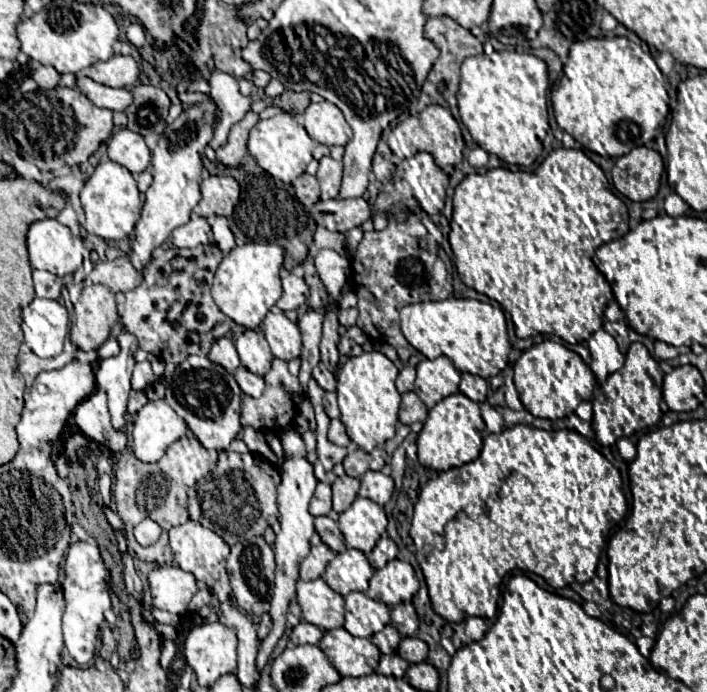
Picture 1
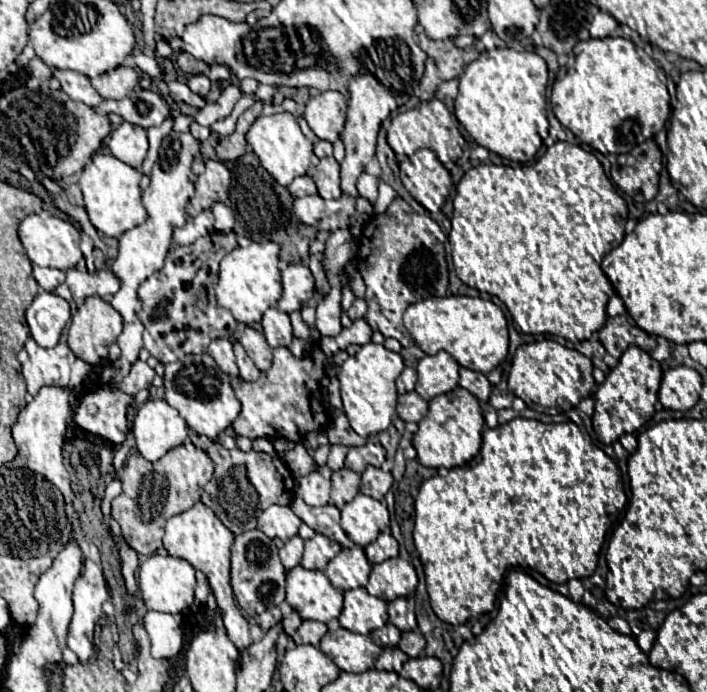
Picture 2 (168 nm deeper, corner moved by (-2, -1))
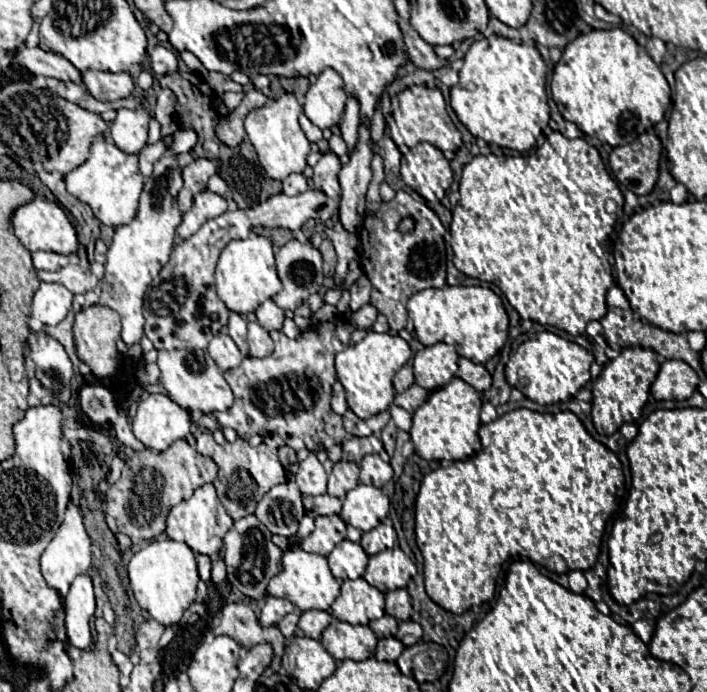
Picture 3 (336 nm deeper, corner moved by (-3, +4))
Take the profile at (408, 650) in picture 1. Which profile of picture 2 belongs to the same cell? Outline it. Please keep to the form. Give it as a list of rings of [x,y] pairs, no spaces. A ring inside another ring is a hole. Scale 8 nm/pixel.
[[[406,631],[402,633],[402,639],[398,643],[398,649],[402,649],[408,657],[418,657],[426,647],[426,639],[420,631]]]

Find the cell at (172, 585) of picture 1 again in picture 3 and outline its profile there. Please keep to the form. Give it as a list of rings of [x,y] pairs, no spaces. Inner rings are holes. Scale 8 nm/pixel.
[[[169,538],[151,542],[149,546],[145,546],[143,550],[133,554],[133,558],[127,566],[127,572],[129,572],[133,596],[139,602],[139,606],[165,626],[177,624],[181,620],[183,612],[195,600],[197,582],[199,582],[195,554],[183,542],[175,542]]]

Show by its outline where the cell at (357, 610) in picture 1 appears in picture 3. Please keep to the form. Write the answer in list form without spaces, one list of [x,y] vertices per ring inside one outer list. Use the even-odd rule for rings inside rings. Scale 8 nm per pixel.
[[[363,578],[343,580],[341,594],[331,606],[337,620],[349,624],[369,624],[385,614],[385,596]]]

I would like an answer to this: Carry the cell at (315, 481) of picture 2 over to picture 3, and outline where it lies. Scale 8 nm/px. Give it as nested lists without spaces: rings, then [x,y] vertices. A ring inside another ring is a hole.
[[[309,454],[309,458],[299,462],[295,482],[301,494],[307,494],[307,496],[321,496],[327,492],[327,472],[315,454]]]

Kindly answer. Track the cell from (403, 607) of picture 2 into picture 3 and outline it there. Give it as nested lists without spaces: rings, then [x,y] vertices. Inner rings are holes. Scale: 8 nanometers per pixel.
[[[405,588],[387,592],[385,600],[387,600],[387,602],[385,602],[385,612],[387,612],[387,614],[391,614],[393,618],[397,618],[397,620],[401,620],[401,622],[411,618],[414,610],[409,592],[407,592]]]

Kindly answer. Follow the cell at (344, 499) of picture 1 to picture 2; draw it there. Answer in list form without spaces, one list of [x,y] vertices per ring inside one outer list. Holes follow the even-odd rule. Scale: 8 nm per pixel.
[[[338,469],[332,473],[332,493],[330,501],[342,509],[346,503],[350,503],[358,495],[358,485],[360,485],[360,475],[354,473],[352,469]]]

